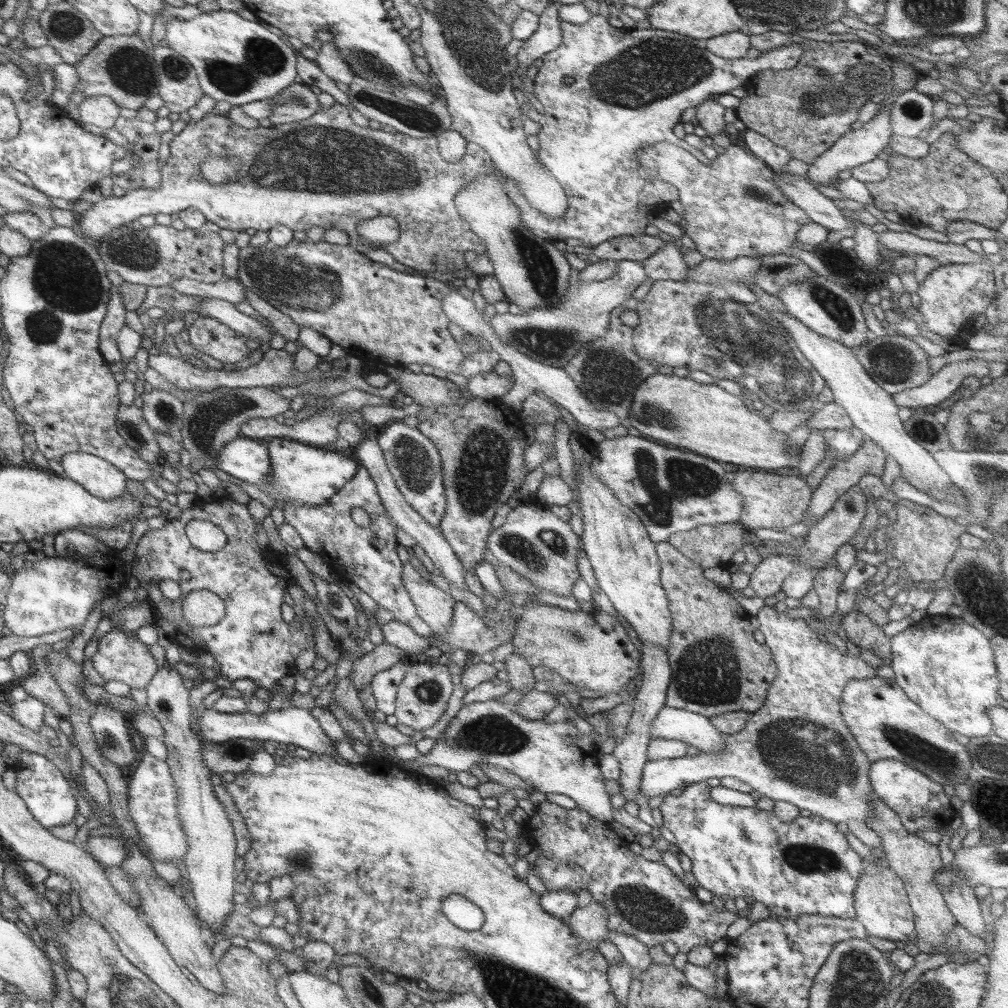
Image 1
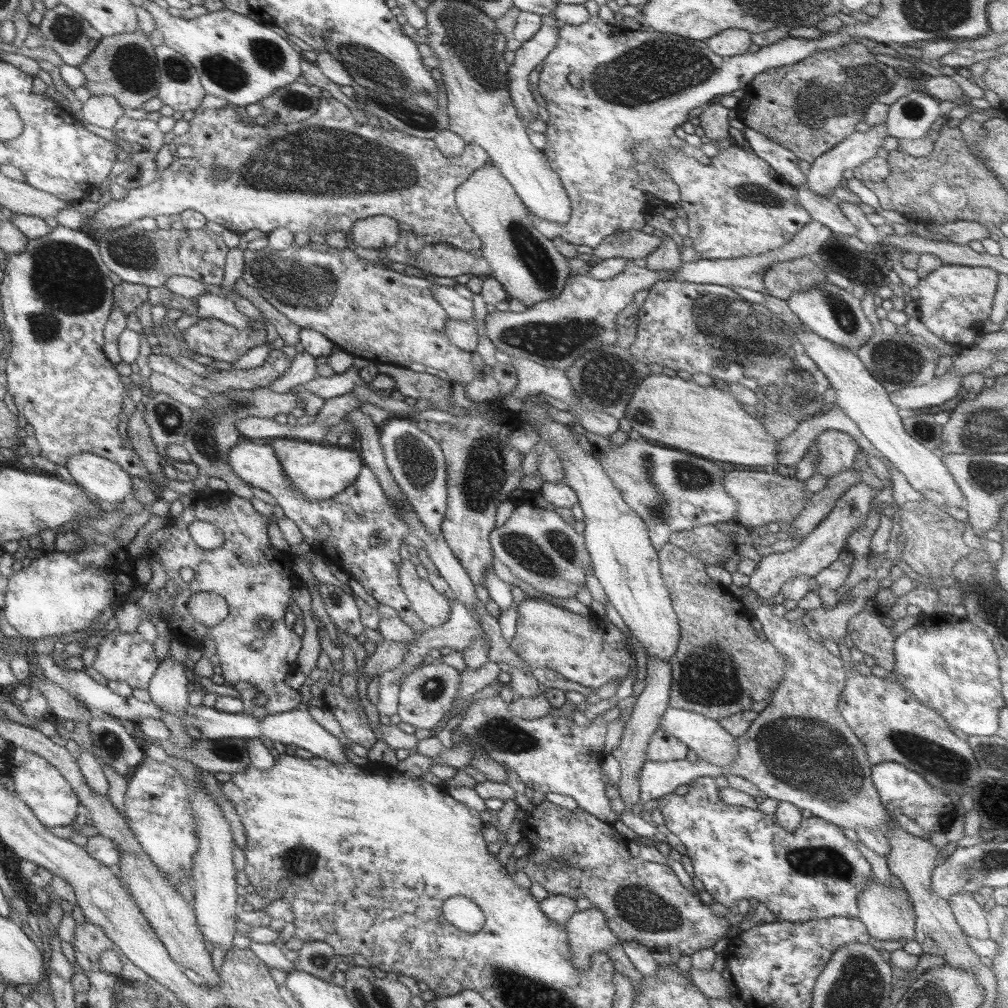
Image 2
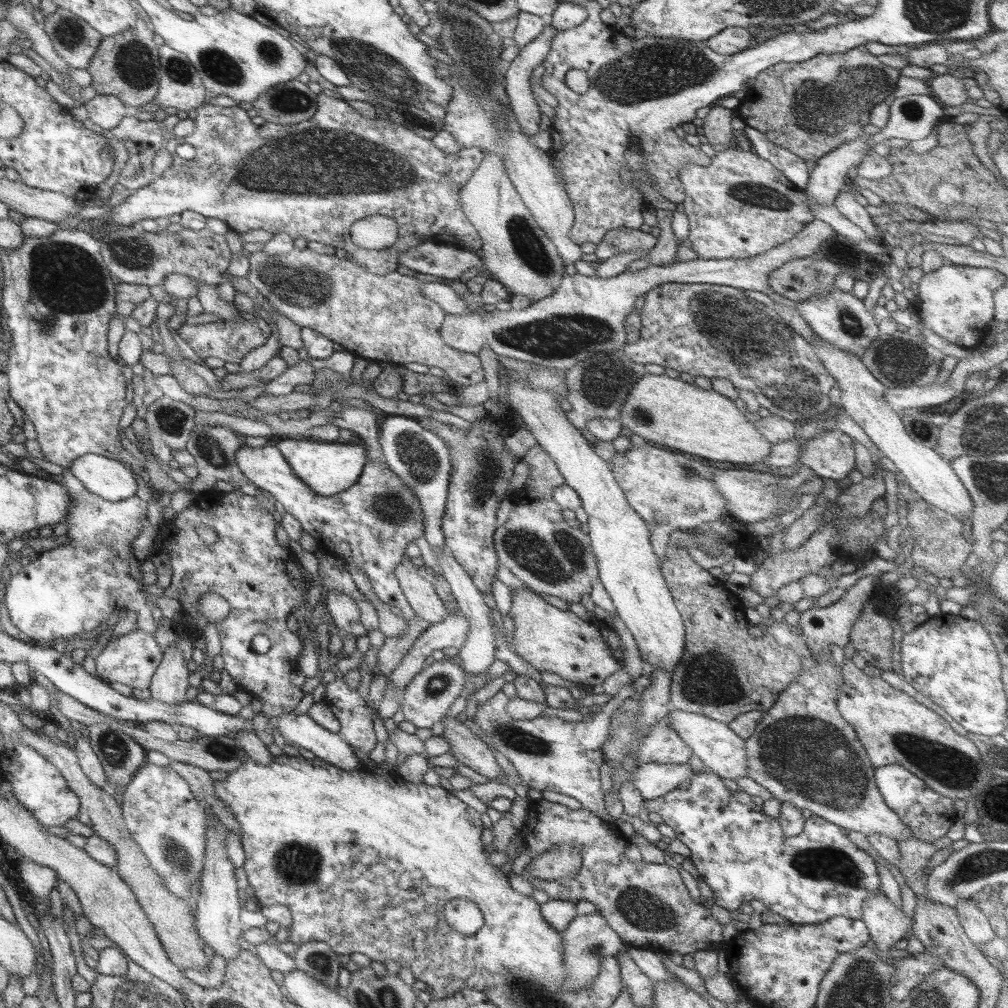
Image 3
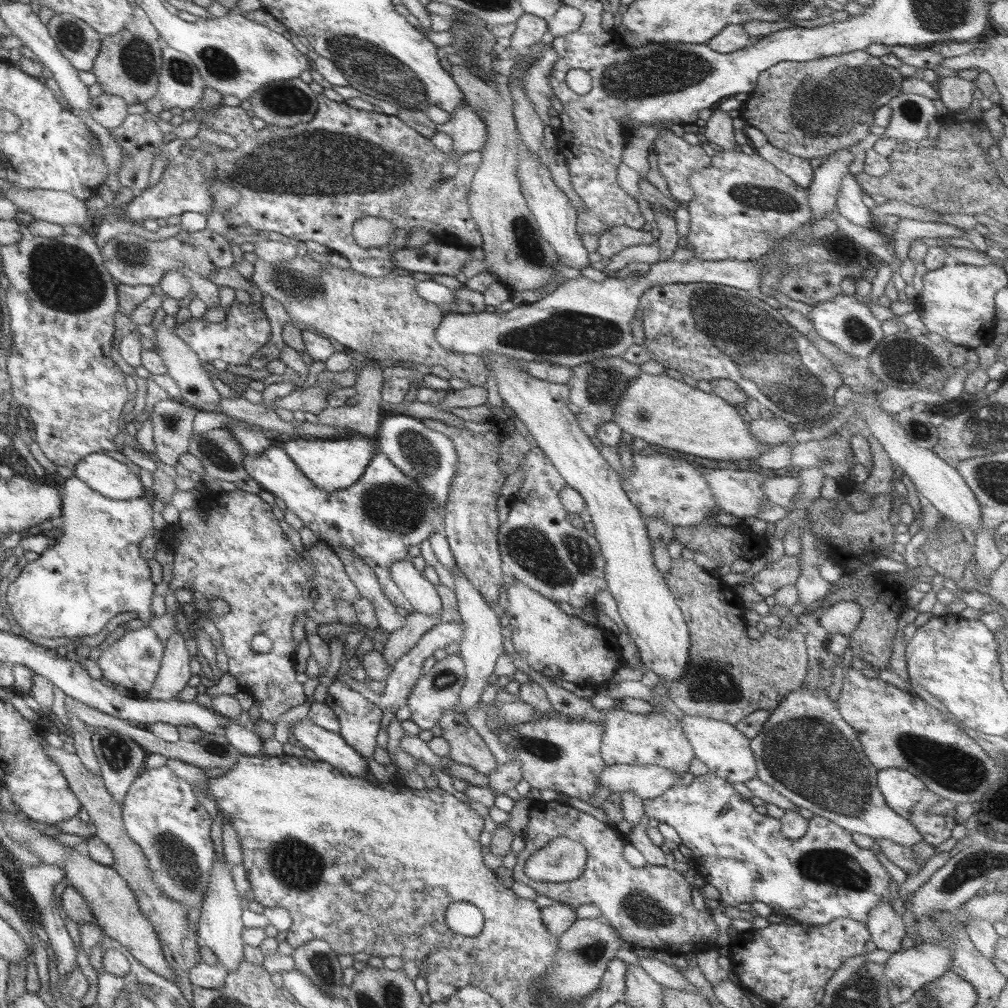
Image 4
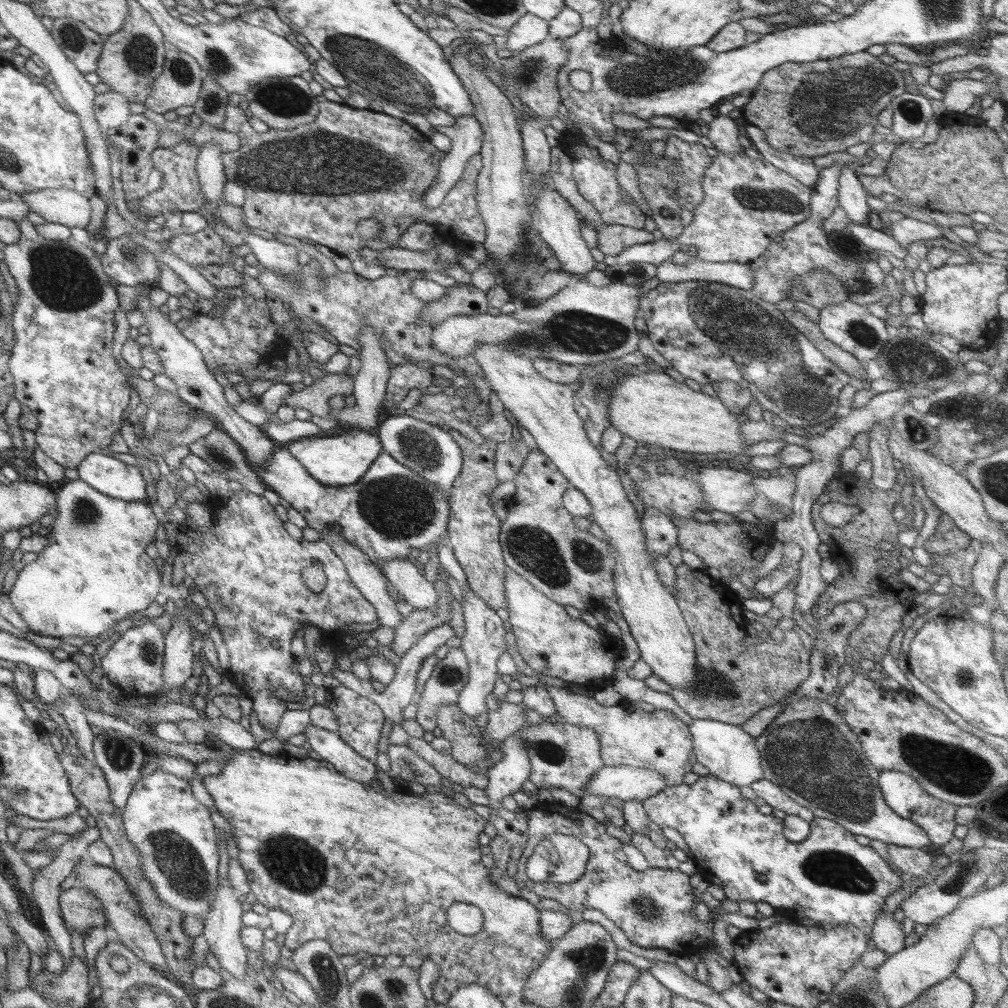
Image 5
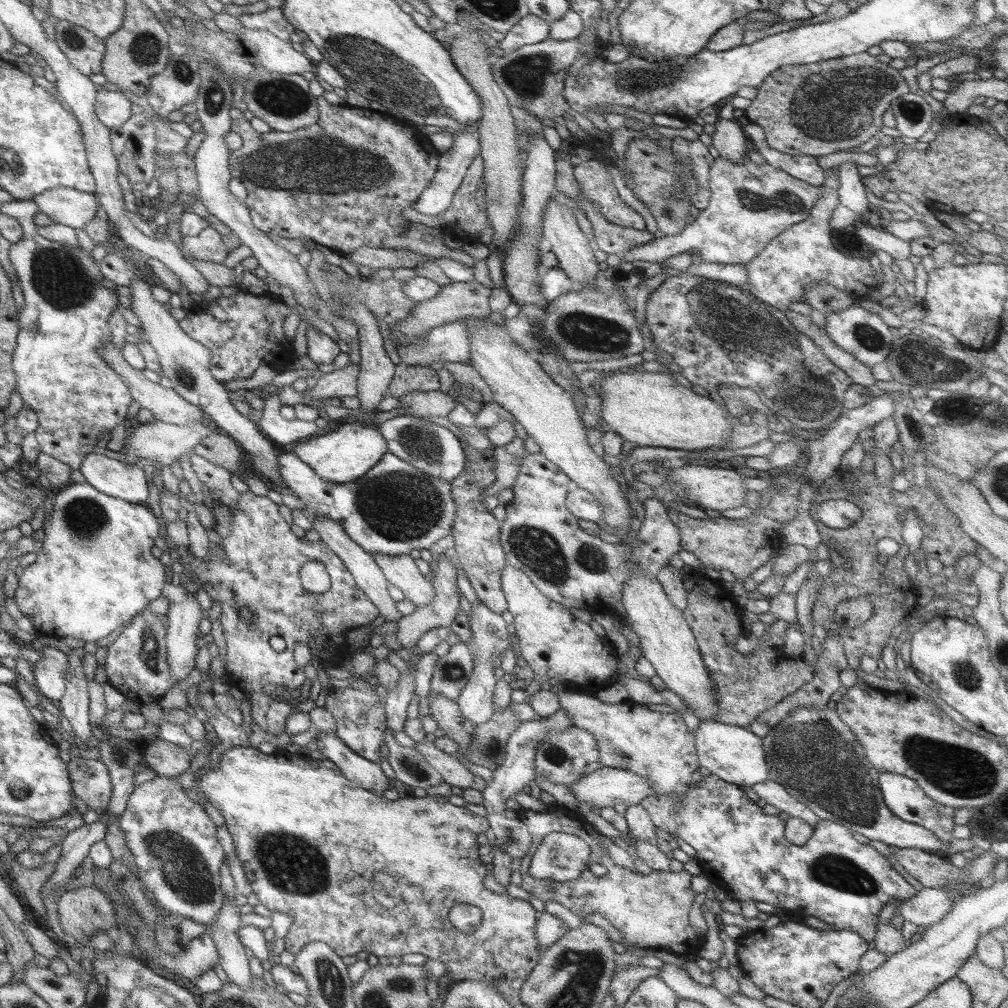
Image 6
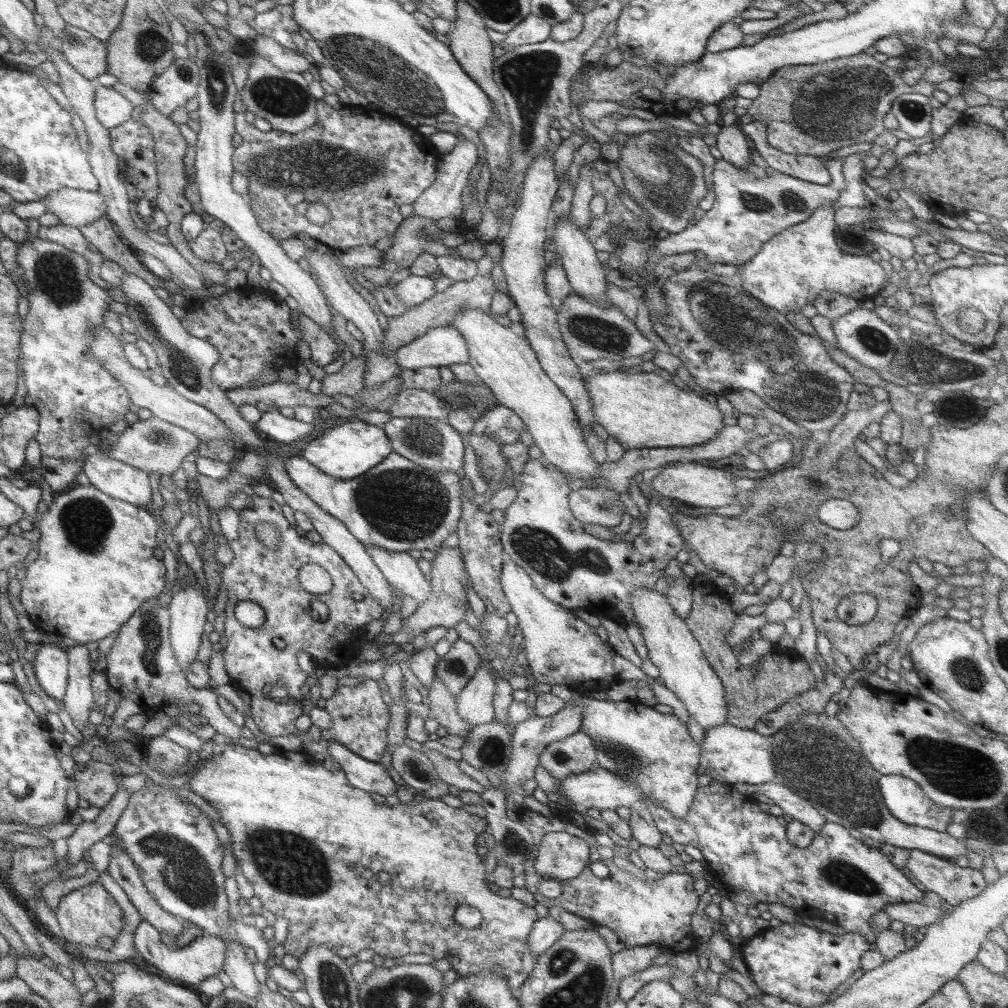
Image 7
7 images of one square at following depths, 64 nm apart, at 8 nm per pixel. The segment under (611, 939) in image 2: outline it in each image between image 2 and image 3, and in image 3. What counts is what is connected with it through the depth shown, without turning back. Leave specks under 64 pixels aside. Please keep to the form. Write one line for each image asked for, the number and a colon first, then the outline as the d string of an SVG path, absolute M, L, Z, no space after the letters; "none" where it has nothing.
3: M595 912L595 914L585 914L585 916L575 916L567 928L561 932L563 936L563 962L567 970L567 990L581 990L589 988L589 984L597 978L599 972L599 962L605 956L615 956L619 950L625 950L627 944L607 926L605 918Z

